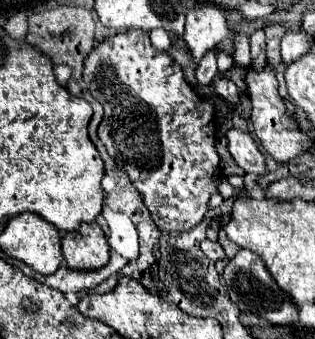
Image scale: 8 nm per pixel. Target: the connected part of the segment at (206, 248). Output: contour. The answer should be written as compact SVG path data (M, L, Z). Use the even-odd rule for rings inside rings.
M204 239L202 241L202 251L212 259L212 261L218 261L218 259L224 259L224 249L220 247L218 241L210 241L210 239Z

